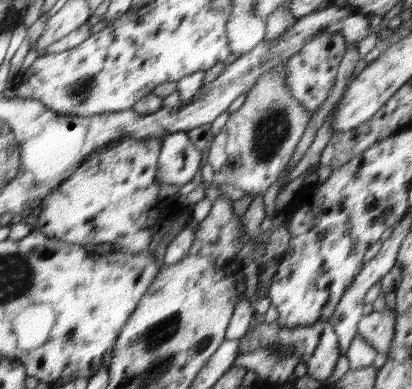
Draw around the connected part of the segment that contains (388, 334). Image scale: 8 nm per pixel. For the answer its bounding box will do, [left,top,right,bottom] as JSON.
[357,307,395,354]

